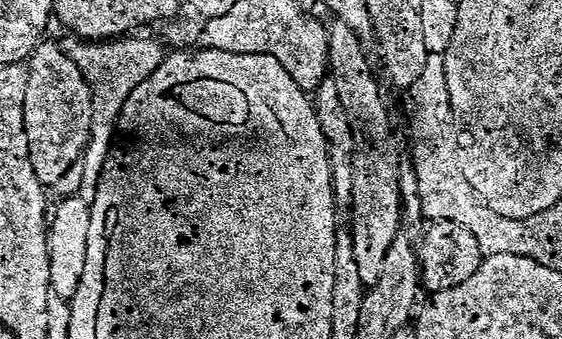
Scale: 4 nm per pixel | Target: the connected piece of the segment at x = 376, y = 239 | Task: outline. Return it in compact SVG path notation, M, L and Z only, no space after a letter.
M338 19L332 23L328 25L331 84L333 80L337 96L357 131L357 153L353 156L353 264L357 267L358 278L365 286L371 286L379 282L383 258L394 251L397 231L403 225L399 159L389 141L389 112L385 109L377 76L365 57L366 45L351 26Z

